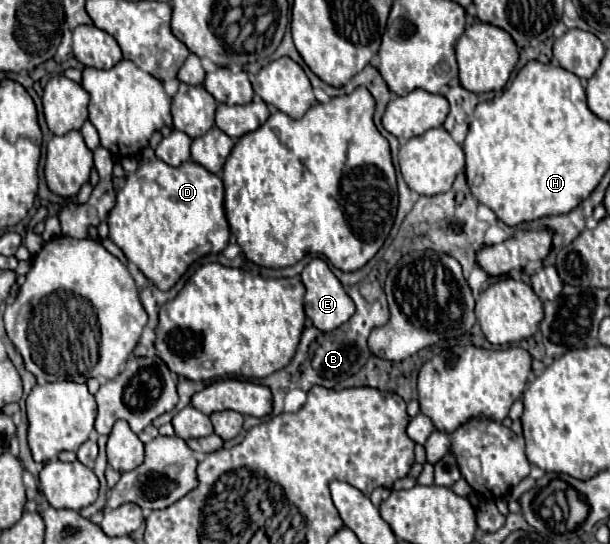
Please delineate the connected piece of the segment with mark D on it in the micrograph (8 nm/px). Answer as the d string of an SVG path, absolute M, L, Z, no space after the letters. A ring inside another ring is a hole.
M151 160L137 168L117 192L113 210L109 212L109 238L125 252L131 264L135 264L159 290L169 290L197 258L192 258L197 246L211 242L215 252L221 252L229 238L229 224L223 210L223 182L201 164L187 160L181 166L173 168L163 160Z

